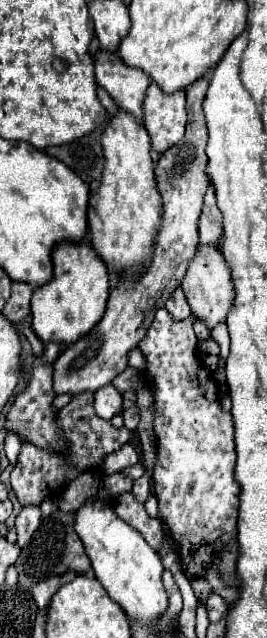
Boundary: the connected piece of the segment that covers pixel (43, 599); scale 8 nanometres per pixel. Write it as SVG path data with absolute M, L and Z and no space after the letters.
M64 573L64 575L50 577L50 579L42 581L42 583L38 583L38 585L32 589L32 599L34 599L36 607L38 607L38 609L46 609L48 603L50 603L50 599L52 599L52 595L54 595L64 583L72 581L74 577L76 577L76 573Z

